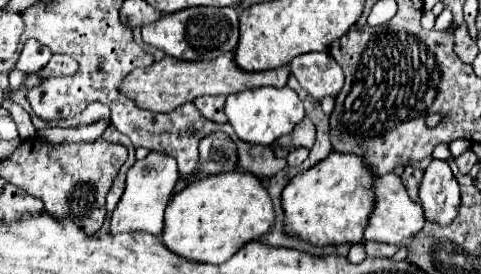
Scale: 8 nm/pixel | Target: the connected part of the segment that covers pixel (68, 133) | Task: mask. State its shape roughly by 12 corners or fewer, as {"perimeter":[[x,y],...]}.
{"perimeter":[[97,120],[77,128],[45,128],[37,136],[49,142],[93,142],[109,126]]}

